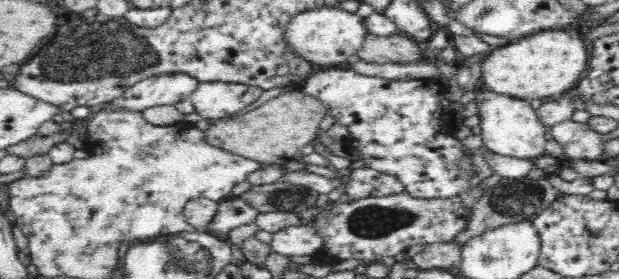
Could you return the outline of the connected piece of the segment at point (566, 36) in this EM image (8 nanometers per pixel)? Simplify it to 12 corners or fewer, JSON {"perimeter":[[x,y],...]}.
{"perimeter":[[561,28],[497,47],[480,85],[527,101],[570,90],[589,43]]}

